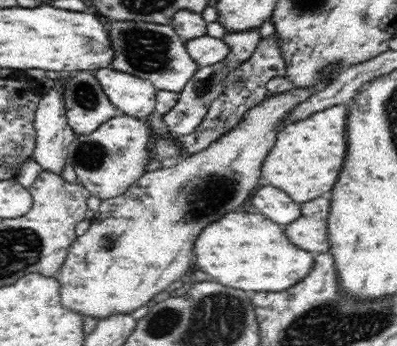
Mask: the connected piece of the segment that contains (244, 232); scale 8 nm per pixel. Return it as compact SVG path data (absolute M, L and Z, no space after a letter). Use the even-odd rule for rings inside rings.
M230 212L224 216L224 220L218 220L210 226L206 226L202 230L202 236L198 236L196 244L194 244L194 254L196 254L196 264L202 272L210 274L212 280L230 286L230 288L238 288L238 290L250 292L282 292L294 284L298 284L298 280L304 280L310 272L310 268L314 266L314 258L310 252L300 250L288 240L288 236L284 234L284 230L274 224L272 220L266 220L262 214L250 214L250 212L242 212L242 220L240 220L240 212Z

